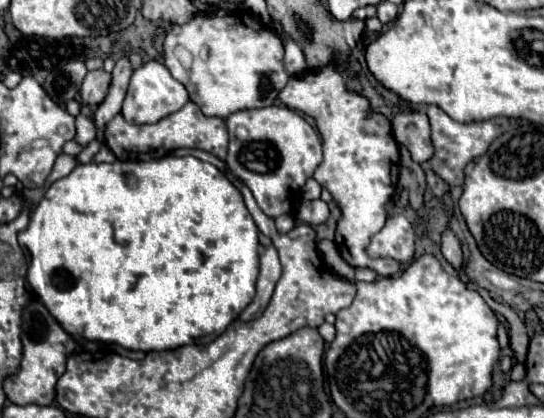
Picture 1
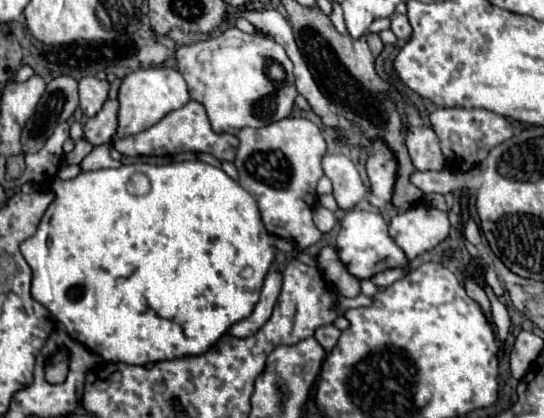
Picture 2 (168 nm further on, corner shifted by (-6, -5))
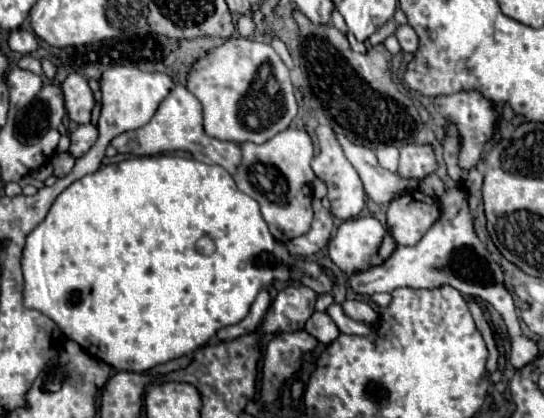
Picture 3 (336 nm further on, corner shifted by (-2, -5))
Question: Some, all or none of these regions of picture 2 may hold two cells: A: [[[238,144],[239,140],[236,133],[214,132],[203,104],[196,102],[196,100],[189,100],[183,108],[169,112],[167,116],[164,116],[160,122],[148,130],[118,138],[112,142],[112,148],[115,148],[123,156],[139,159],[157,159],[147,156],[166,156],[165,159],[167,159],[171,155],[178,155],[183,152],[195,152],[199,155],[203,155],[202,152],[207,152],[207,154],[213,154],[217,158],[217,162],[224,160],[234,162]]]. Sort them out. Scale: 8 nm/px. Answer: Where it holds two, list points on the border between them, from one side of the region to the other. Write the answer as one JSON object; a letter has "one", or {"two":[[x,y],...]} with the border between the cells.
{"A":"one"}

